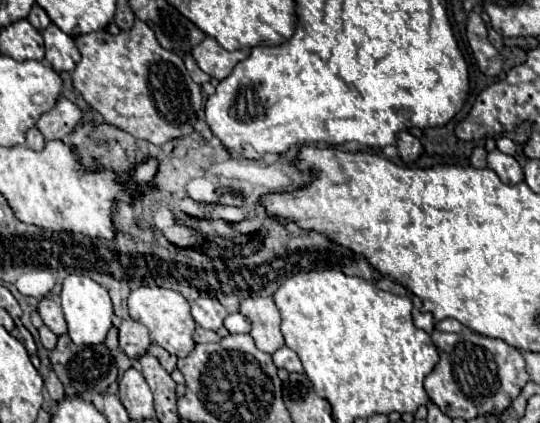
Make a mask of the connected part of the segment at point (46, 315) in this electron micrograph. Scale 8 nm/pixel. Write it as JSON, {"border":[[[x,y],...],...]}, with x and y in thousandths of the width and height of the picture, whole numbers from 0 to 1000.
{"border":[[[74,707],[70,740],[74,740],[81,768],[93,773],[104,792],[119,792],[122,787],[122,754],[119,754],[111,716],[104,716],[96,707]]]}

